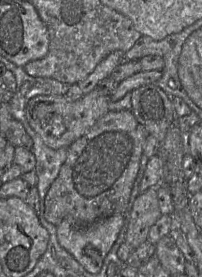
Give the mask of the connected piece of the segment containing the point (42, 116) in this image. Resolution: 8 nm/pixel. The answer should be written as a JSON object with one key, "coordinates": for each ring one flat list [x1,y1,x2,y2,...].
{"coordinates":[[94,88,78,100,66,95,39,95,27,103,27,119,43,142,52,149,69,147,75,140,83,136,96,121,109,110,110,97]]}

